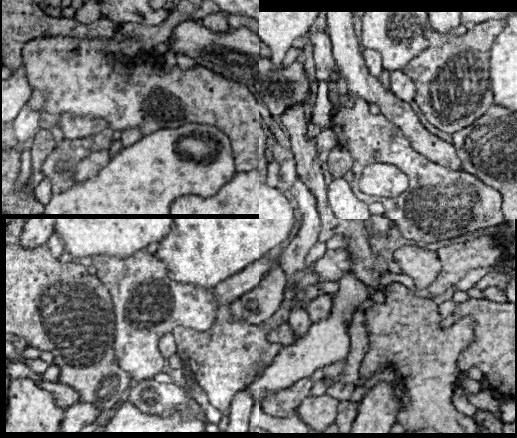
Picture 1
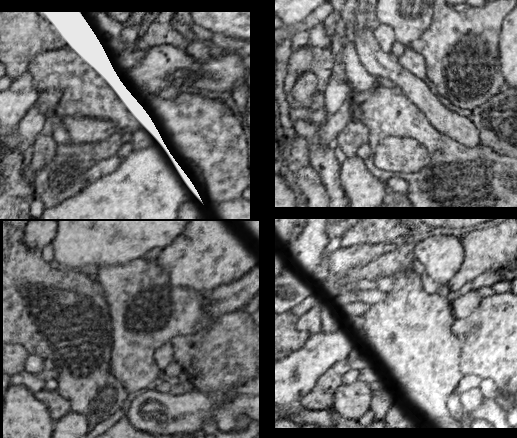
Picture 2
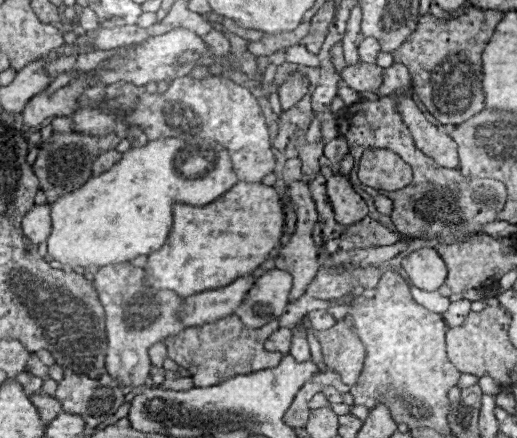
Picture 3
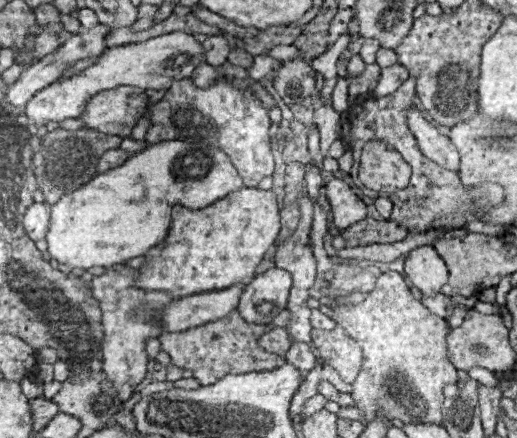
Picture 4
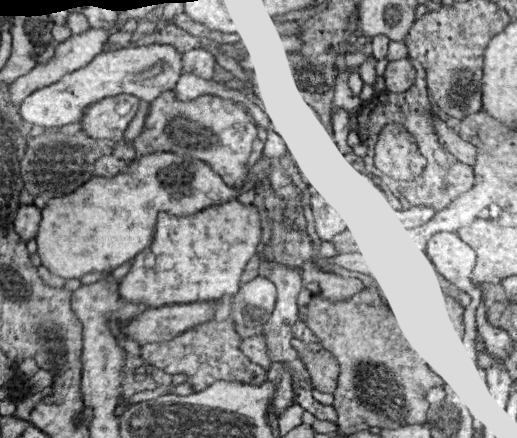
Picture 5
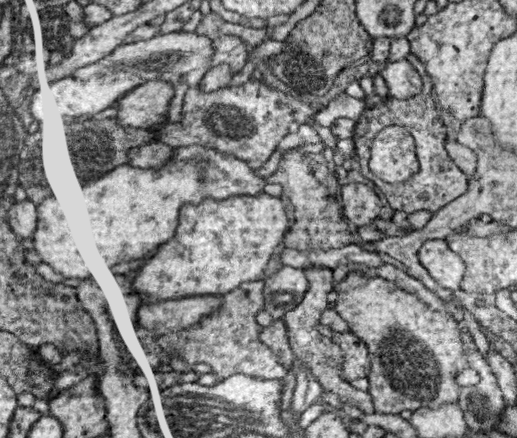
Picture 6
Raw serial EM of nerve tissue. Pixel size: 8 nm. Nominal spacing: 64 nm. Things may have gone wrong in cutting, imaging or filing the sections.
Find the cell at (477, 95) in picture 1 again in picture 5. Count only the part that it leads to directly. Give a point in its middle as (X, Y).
(449, 45)

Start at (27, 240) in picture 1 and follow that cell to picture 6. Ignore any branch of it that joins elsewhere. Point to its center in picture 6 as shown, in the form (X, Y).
(24, 216)

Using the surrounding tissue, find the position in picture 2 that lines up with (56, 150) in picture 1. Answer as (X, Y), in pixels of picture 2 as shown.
(56, 161)

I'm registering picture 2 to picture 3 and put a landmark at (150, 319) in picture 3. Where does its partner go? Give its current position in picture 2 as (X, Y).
(156, 319)

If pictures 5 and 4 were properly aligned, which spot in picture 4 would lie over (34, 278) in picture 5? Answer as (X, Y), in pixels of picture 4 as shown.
(45, 272)

